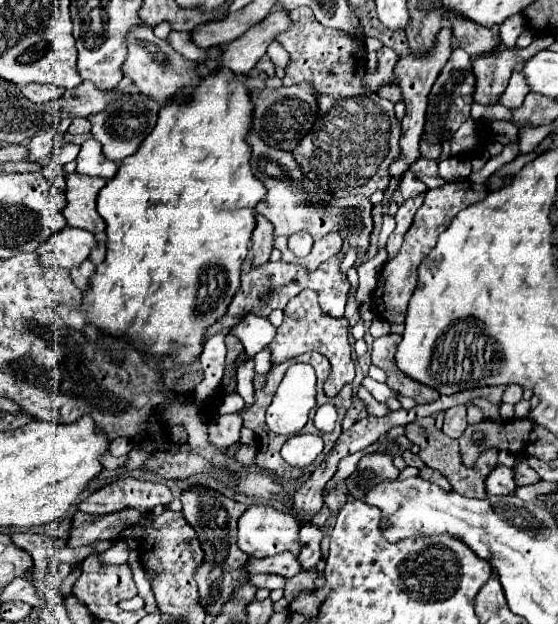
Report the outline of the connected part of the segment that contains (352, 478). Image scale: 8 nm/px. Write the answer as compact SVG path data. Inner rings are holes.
M375 453L365 455L357 463L357 469L347 477L347 489L351 499L361 499L371 487L385 479L397 479L399 469L393 465L393 455L389 453Z

